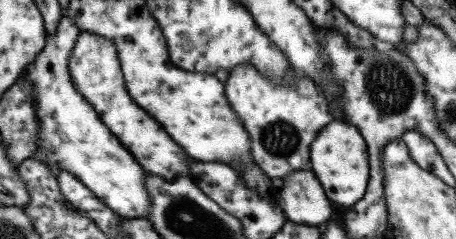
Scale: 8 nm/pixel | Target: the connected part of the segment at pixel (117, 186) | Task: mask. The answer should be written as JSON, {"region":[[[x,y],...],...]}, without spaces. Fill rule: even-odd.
{"region":[[[62,17],[58,20],[55,33],[45,34],[43,49],[34,57],[34,60],[23,68],[19,80],[31,82],[34,87],[33,100],[35,103],[36,121],[38,121],[37,137],[35,140],[35,151],[31,154],[46,165],[58,170],[68,170],[73,174],[96,198],[99,198],[114,214],[119,214],[124,219],[145,218],[149,209],[149,195],[145,189],[144,172],[138,163],[132,158],[122,143],[106,128],[104,123],[98,119],[92,106],[86,103],[82,94],[78,93],[71,82],[67,62],[74,46],[76,37],[81,30],[68,18]]]}

